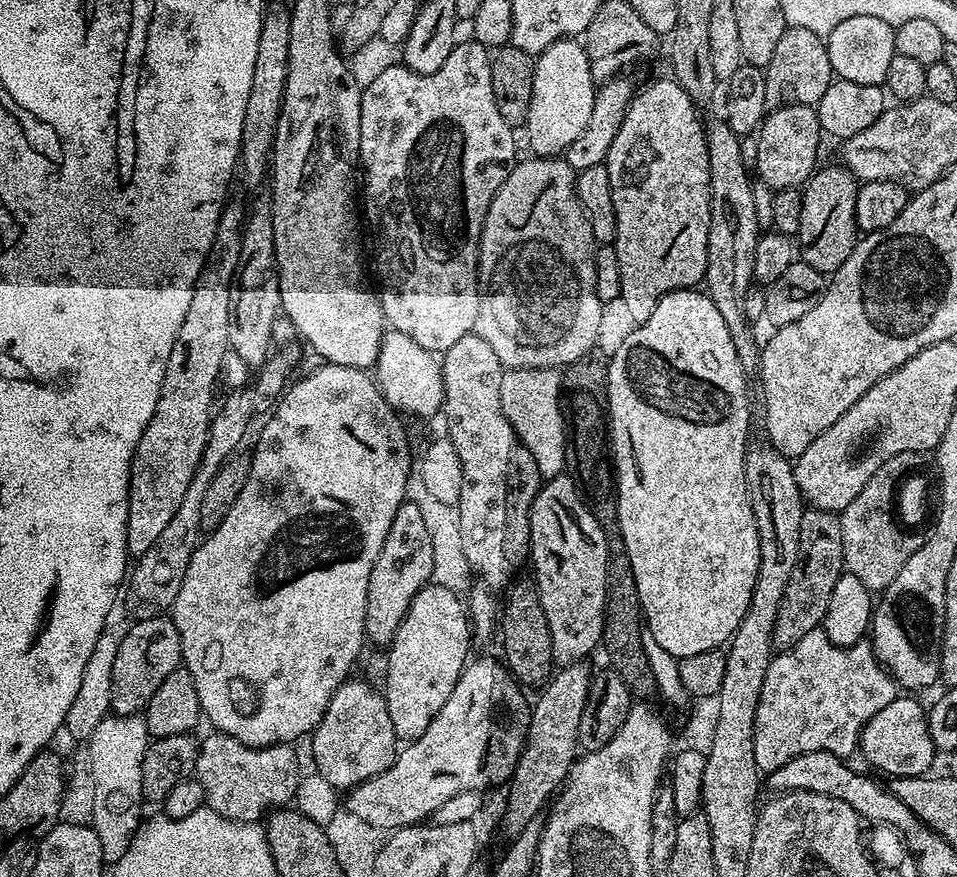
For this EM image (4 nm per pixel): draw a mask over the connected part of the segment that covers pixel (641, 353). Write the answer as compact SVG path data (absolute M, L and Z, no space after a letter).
M679 288L666 294L654 314L646 322L637 324L627 335L622 346L610 356L608 362L608 406L610 421L610 452L614 457L614 479L616 482L616 509L618 522L624 539L623 551L630 558L632 573L640 595L640 610L646 631L654 634L654 642L677 658L690 654L702 654L711 648L727 645L738 630L746 610L750 606L752 591L758 578L760 565L760 539L758 526L752 509L752 498L748 494L748 483L744 477L744 454L748 440L748 380L744 377L742 353L732 341L726 318L718 314L718 306L703 291Z

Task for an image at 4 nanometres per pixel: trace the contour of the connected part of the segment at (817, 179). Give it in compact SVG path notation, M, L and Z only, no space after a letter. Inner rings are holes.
M817 167L802 191L802 226L798 233L798 256L803 263L814 266L814 270L831 274L837 272L850 258L858 243L856 227L856 190L858 181L847 168Z

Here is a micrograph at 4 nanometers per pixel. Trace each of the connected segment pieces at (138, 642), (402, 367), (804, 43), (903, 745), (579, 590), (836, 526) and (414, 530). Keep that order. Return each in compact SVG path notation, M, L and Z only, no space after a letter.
M167 615L151 616L136 620L129 632L125 631L114 658L112 695L115 703L125 704L125 709L136 710L142 702L147 702L162 686L162 678L182 664L182 642L174 622Z
M389 329L380 342L379 356L374 365L374 378L385 400L397 413L426 418L436 415L444 403L443 353L426 350L409 335Z
M791 26L785 27L782 39L774 50L774 58L770 58L763 74L766 86L764 102L769 109L780 108L784 104L815 106L834 79L827 43L817 32Z
M897 697L892 700L891 704L879 711L874 718L864 724L864 728L860 733L859 749L865 758L874 766L878 766L882 771L888 772L889 777L897 776L922 776L927 775L933 768L934 755L936 749L933 746L932 736L929 734L927 713L924 706L912 699Z
M567 475L549 479L534 498L532 511L528 513L532 542L530 568L536 571L534 587L540 593L542 610L546 610L546 622L550 626L553 653L584 652L601 639L604 631L604 602L608 599L608 558L610 549L592 511L588 509L576 484Z
M805 507L800 527L798 562L794 566L794 574L790 574L790 582L782 594L782 602L774 618L773 649L792 648L811 628L823 625L824 615L830 606L830 594L834 594L834 582L838 582L845 571L839 515L821 508Z
M416 502L400 504L394 514L394 522L390 522L386 542L382 542L382 550L374 562L374 570L370 570L364 619L364 635L369 645L391 645L398 626L402 626L410 610L412 600L422 589L428 587L433 570L433 543L430 542L420 505Z

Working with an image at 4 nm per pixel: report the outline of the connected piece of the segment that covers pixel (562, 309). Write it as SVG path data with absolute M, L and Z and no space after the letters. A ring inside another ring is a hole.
M531 158L521 159L508 173L506 182L498 190L498 194L490 202L488 213L484 219L484 229L478 245L478 318L475 331L498 354L505 369L513 368L555 368L574 363L582 354L593 351L597 347L598 322L601 321L602 302L596 293L596 250L597 243L588 225L588 217L584 215L584 207L576 197L576 172L563 158Z

